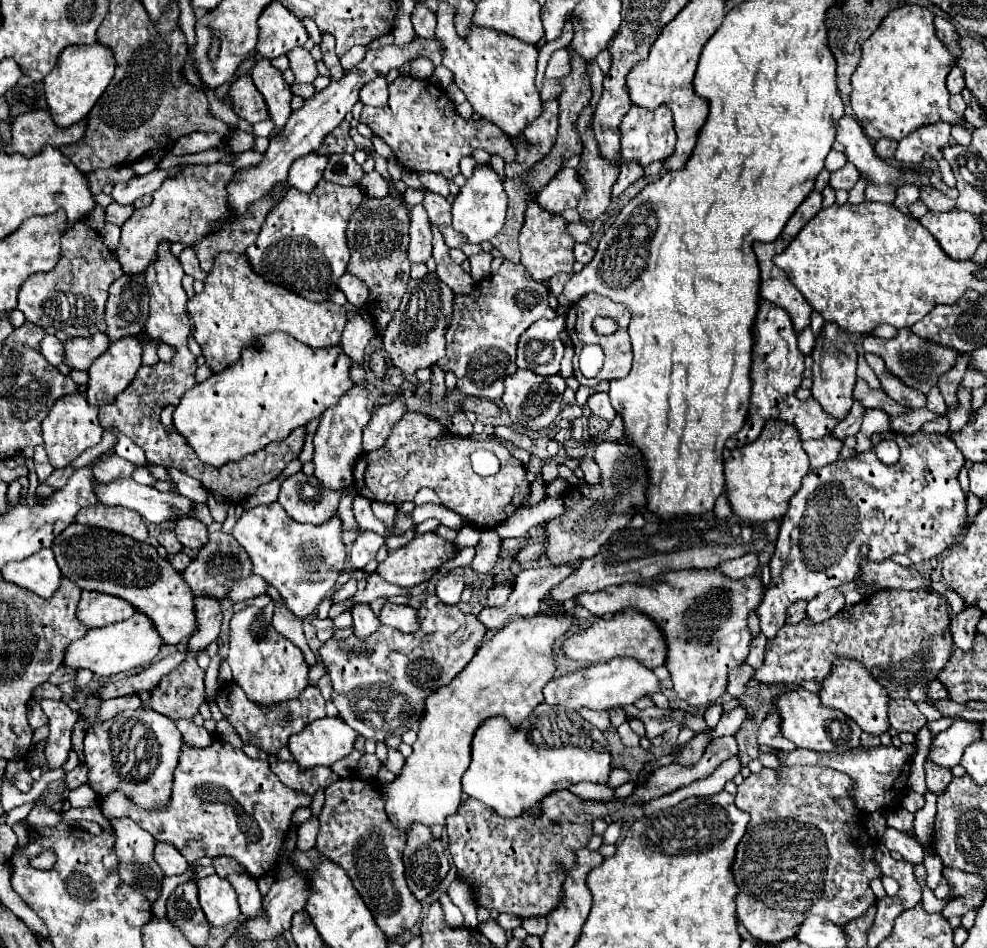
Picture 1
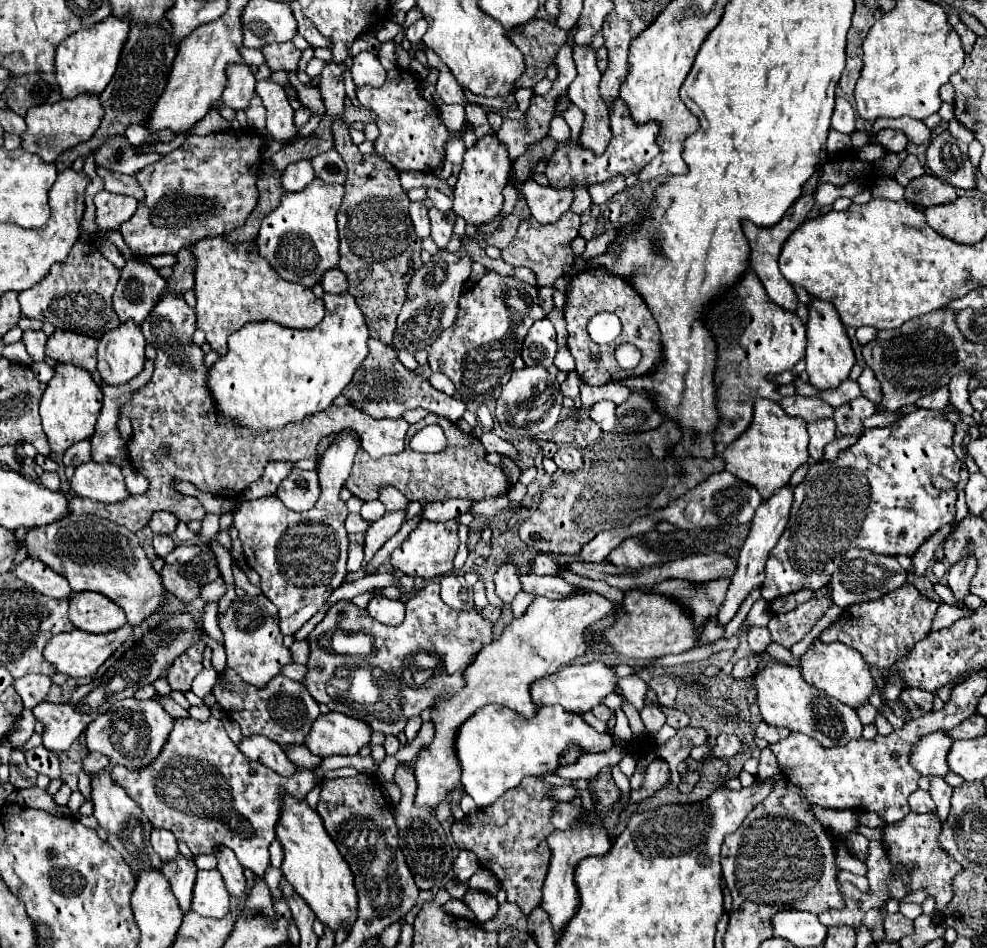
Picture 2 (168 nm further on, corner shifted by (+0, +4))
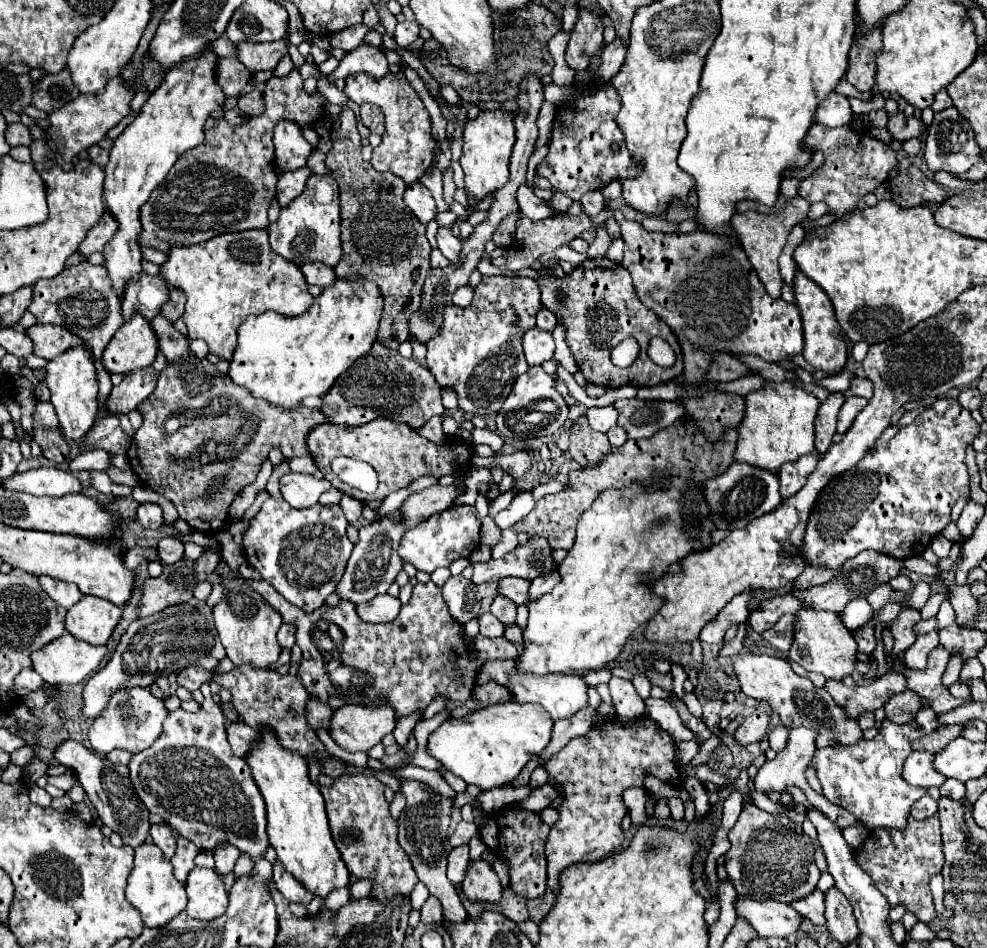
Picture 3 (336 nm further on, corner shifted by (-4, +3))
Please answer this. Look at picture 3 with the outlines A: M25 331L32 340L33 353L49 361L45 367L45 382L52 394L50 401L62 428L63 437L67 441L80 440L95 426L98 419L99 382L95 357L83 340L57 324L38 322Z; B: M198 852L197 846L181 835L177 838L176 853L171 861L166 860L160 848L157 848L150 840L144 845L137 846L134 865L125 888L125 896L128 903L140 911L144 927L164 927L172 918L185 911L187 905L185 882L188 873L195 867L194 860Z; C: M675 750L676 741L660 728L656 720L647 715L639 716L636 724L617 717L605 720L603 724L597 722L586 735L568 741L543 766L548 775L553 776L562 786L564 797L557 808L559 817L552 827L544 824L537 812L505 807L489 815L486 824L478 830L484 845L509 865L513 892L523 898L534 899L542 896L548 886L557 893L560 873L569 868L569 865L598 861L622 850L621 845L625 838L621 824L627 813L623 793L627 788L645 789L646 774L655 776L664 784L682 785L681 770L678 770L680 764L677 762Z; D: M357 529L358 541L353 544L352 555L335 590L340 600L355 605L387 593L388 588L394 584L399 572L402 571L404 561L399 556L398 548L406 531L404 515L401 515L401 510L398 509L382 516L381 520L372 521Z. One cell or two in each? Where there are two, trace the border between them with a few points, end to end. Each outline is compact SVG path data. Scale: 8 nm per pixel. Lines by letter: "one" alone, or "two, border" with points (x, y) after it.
A: two, border (84, 345), (78, 344), (70, 347), (49, 361)
B: two, border (171, 861), (173, 874), (184, 885)
C: two, border (550, 827), (544, 844), (547, 885)
D: one

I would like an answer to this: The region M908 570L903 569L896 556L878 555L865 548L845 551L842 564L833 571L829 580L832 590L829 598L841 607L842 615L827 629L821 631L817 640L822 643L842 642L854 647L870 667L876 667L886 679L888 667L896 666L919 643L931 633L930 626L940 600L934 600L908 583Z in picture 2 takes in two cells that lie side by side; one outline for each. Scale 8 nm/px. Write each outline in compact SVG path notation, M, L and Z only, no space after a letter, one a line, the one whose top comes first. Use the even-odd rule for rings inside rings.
M860 547L850 548L849 551L845 551L842 564L839 565L838 570L833 571L829 580L829 586L832 588L829 598L832 599L833 604L844 610L854 603L872 601L889 591L895 591L897 587L906 584L908 573L908 570L900 566L896 556L878 555Z
M906 582L895 591L889 591L878 599L854 603L851 607L845 608L834 623L821 631L817 640L827 644L842 642L849 647L854 647L869 668L876 667L881 677L886 679L885 671L888 671L888 667L894 669L897 662L912 651L915 643L919 643L931 633L930 626L939 603L940 600L931 599L915 585Z

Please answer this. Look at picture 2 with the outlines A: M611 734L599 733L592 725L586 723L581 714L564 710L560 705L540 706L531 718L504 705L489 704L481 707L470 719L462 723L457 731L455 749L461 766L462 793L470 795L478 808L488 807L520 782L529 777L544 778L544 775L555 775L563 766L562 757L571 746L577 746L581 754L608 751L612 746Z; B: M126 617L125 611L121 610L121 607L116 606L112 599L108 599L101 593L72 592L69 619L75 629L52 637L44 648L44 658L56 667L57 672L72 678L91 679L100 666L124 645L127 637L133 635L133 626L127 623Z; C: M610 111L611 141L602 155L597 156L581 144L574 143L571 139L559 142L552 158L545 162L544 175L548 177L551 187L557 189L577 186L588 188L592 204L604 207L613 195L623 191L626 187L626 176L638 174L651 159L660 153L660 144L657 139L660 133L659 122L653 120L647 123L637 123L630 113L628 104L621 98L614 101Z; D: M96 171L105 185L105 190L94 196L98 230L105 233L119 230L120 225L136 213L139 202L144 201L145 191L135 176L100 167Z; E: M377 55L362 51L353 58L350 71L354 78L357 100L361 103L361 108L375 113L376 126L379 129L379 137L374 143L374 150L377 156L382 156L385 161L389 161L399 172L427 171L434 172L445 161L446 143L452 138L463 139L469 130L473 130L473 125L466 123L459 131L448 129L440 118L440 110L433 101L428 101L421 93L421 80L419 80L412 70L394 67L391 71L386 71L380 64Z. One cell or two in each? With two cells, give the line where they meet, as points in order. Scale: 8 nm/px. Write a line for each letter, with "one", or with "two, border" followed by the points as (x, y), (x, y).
A: one
B: two, border (126, 622), (107, 632), (97, 633), (75, 629)
C: two, border (625, 176), (623, 174), (616, 174), (606, 181), (596, 182), (587, 187)
D: two, border (105, 190), (131, 195), (138, 202)
E: two, border (387, 71), (385, 80), (380, 86), (365, 84), (357, 88)

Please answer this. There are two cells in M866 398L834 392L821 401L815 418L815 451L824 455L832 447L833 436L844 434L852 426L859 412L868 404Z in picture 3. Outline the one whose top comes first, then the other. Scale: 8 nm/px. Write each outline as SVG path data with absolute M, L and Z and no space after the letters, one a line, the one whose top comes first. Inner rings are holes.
M834 392L820 403L815 418L815 451L821 455L832 447L832 438L837 432L837 415L847 395L845 392Z
M847 395L846 401L841 406L837 415L837 432L838 434L844 434L852 426L854 419L858 416L859 412L868 404L866 398L860 396Z

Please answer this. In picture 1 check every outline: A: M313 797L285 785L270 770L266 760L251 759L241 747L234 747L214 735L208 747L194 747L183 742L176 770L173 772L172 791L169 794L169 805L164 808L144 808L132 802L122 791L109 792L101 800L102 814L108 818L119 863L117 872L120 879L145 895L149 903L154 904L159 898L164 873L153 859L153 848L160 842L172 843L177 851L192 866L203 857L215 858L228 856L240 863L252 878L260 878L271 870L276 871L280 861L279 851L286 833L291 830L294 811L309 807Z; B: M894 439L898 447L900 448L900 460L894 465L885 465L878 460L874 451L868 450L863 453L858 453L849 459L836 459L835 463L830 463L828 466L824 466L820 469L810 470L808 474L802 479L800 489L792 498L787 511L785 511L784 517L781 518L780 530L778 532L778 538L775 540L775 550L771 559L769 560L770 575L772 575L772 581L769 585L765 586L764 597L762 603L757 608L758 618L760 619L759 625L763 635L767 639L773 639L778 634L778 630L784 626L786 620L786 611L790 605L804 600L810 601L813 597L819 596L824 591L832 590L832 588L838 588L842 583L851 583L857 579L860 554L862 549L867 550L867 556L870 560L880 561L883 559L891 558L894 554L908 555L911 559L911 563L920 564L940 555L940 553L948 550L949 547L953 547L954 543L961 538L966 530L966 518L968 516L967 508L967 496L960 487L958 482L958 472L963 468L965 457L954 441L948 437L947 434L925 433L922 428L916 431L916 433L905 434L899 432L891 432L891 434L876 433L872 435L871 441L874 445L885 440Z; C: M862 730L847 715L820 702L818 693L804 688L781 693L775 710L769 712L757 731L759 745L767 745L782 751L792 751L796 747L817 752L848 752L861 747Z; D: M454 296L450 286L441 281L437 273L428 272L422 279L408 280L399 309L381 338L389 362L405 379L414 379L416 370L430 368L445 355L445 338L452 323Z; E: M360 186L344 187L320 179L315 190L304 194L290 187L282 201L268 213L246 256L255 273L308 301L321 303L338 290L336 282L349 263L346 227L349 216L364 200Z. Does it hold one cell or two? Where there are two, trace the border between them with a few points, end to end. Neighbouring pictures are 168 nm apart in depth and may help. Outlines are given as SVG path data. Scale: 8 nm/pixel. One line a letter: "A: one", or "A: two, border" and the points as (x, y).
A: two, border (108, 818), (121, 815), (128, 816), (157, 841)
B: one
C: two, border (775, 709), (779, 716), (780, 732), (796, 746)
D: one
E: one

